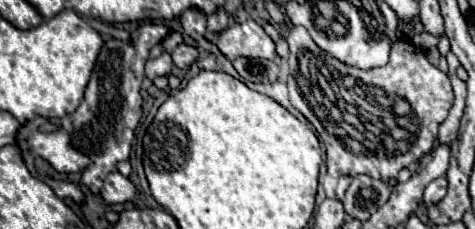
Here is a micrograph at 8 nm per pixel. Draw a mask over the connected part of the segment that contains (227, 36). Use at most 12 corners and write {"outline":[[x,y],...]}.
{"outline":[[253,19],[219,33],[217,47],[237,57],[277,57],[275,43]]}

